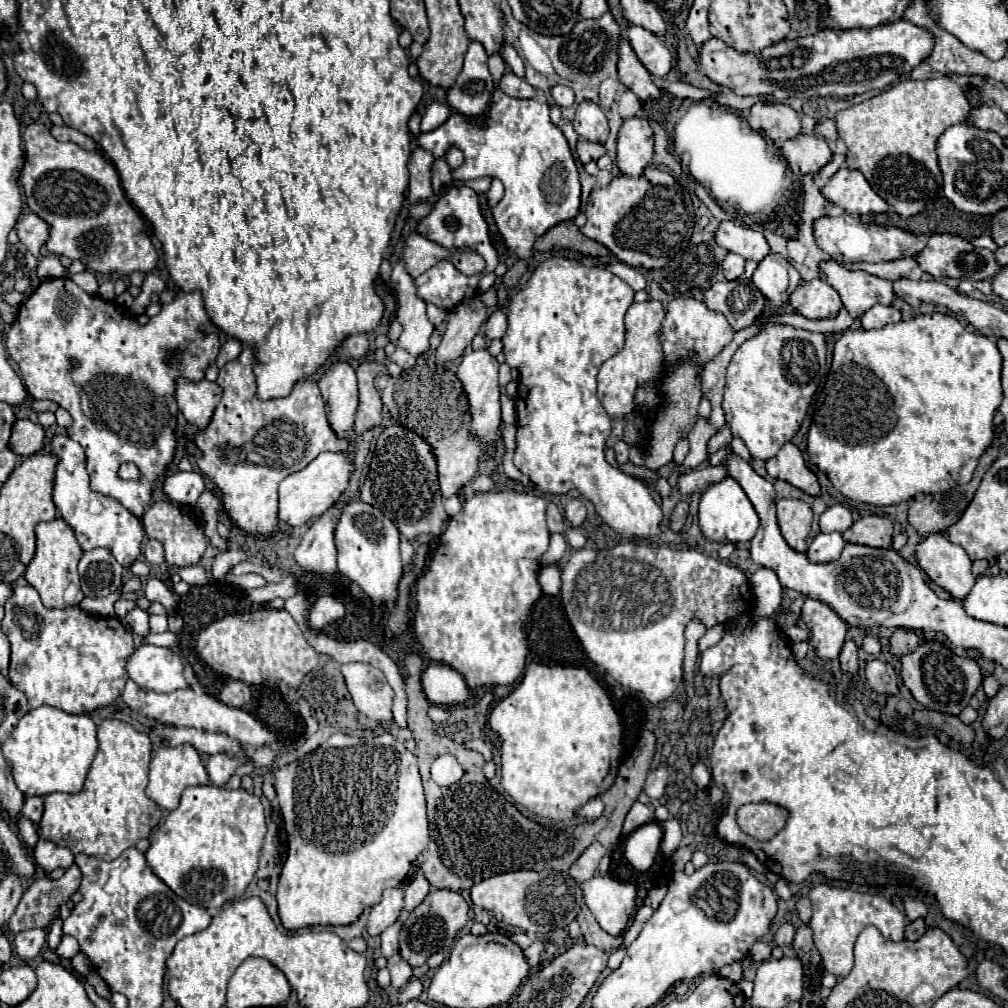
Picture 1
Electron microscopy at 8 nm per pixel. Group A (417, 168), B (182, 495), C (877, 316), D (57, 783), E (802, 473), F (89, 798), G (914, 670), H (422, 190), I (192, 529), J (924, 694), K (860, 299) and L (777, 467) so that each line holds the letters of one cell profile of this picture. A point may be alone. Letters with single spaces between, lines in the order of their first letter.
A H
B
C
D
E L
F
G J
I
K

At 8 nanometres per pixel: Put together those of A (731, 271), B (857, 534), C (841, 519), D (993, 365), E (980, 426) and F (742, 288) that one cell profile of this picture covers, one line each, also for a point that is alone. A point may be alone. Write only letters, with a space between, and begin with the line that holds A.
A
B
C
D E
F

